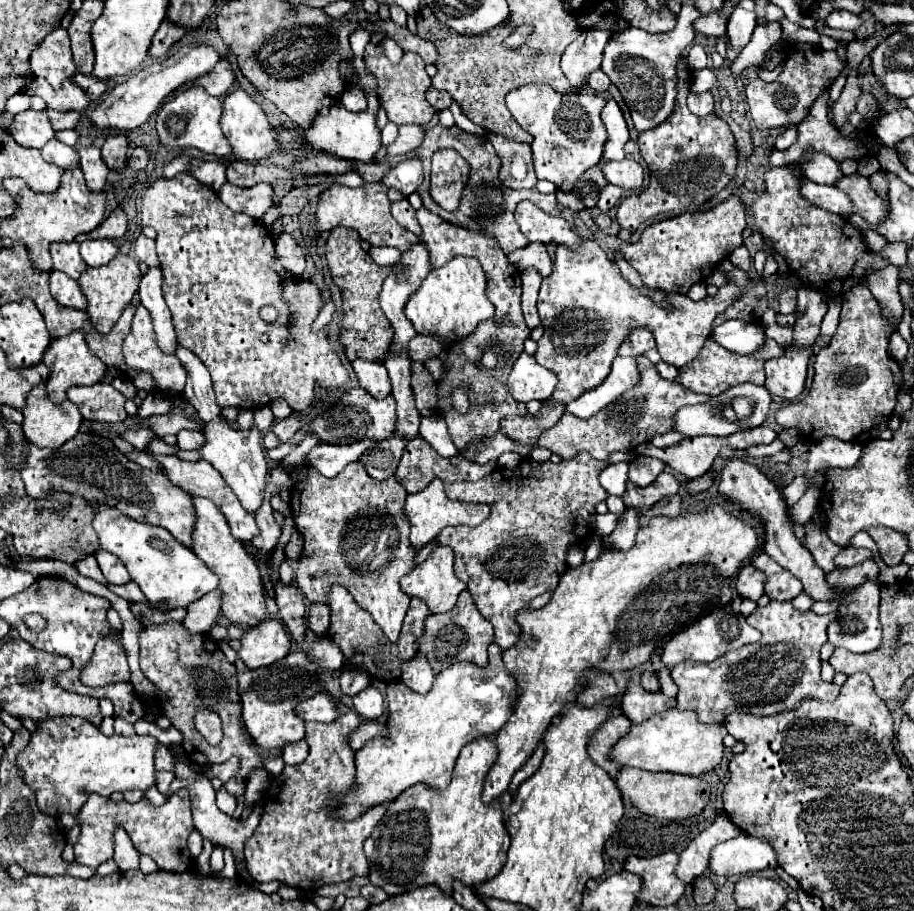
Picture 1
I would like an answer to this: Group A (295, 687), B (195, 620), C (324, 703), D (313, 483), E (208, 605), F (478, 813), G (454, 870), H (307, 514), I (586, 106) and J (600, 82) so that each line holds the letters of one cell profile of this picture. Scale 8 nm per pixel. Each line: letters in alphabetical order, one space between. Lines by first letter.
A
B E
C
D H
F G
I
J

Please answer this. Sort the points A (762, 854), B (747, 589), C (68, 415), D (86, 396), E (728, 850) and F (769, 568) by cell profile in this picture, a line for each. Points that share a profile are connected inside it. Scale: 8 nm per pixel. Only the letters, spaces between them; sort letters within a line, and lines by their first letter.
A E
B
C
D
F

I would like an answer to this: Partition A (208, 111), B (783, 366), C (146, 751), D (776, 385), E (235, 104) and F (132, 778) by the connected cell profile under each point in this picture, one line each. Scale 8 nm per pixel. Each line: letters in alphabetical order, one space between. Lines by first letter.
A
B D
C F
E

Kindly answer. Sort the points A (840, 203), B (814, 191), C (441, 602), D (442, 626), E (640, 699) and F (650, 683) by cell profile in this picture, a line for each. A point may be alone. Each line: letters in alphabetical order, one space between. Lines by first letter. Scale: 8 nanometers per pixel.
A B
C
D
E
F

